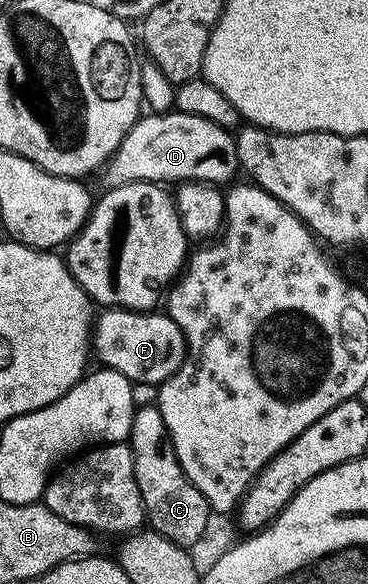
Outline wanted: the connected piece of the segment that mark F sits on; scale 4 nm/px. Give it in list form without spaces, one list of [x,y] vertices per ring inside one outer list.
[[[107,308],[103,315],[96,317],[93,322],[93,354],[99,357],[104,367],[121,372],[121,376],[128,378],[132,384],[144,382],[152,388],[158,387],[169,376],[173,376],[181,368],[187,355],[187,341],[183,329],[175,323],[165,312],[136,312]]]

